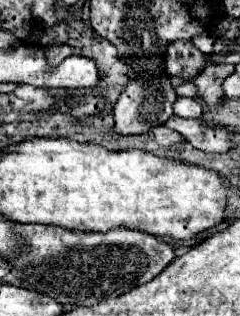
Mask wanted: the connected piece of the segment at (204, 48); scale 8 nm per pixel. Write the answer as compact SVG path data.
M205 31L202 34L195 36L192 39L192 42L204 54L209 55L212 52L214 38L209 31Z

